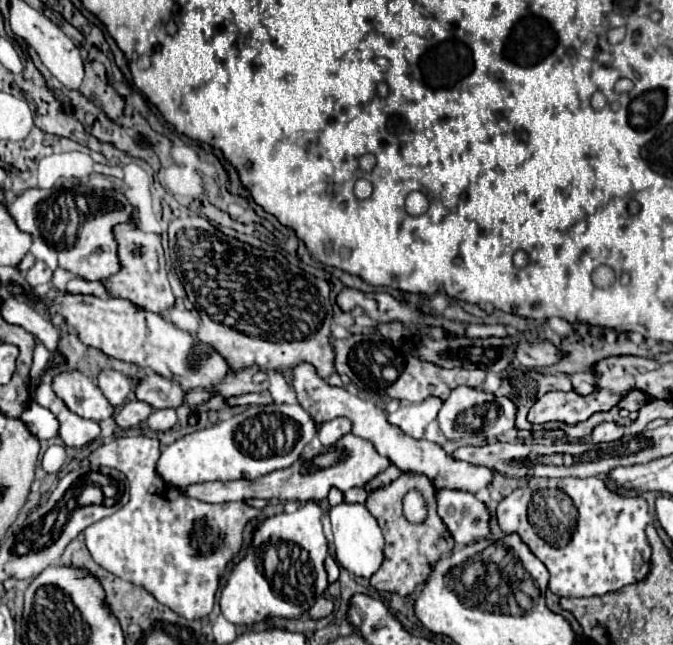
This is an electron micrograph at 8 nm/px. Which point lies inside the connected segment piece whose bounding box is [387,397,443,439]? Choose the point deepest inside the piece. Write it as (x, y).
(413, 419)

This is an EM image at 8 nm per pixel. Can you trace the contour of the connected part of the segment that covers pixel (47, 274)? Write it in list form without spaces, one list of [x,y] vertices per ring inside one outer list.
[[[37,261],[37,263],[25,273],[25,281],[27,281],[31,287],[37,287],[37,285],[51,283],[51,275],[53,275],[53,271],[49,269],[49,265],[47,265],[45,261]]]

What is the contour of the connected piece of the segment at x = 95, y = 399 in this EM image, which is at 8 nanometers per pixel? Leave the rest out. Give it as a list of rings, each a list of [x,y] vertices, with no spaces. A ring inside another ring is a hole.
[[[63,371],[53,379],[55,395],[65,407],[83,419],[101,421],[113,415],[113,407],[103,397],[99,387],[79,371]]]

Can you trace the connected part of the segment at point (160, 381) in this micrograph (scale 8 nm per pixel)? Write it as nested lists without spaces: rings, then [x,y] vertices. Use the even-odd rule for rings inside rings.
[[[147,371],[135,387],[137,401],[149,403],[153,409],[177,409],[185,403],[185,393],[187,391],[181,389],[181,385],[161,377],[155,371]]]

